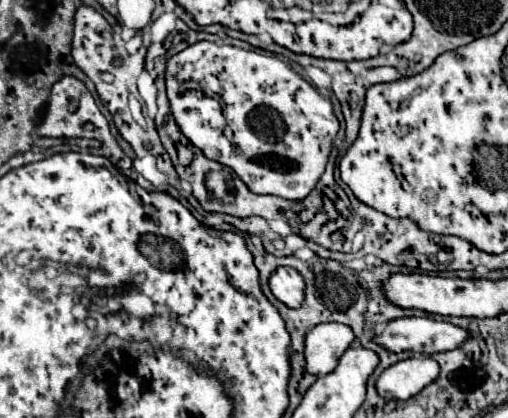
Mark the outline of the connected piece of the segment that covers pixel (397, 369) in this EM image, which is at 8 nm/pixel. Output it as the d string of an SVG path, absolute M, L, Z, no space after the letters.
M429 355L397 361L377 379L377 391L385 399L411 399L439 377L439 363Z

